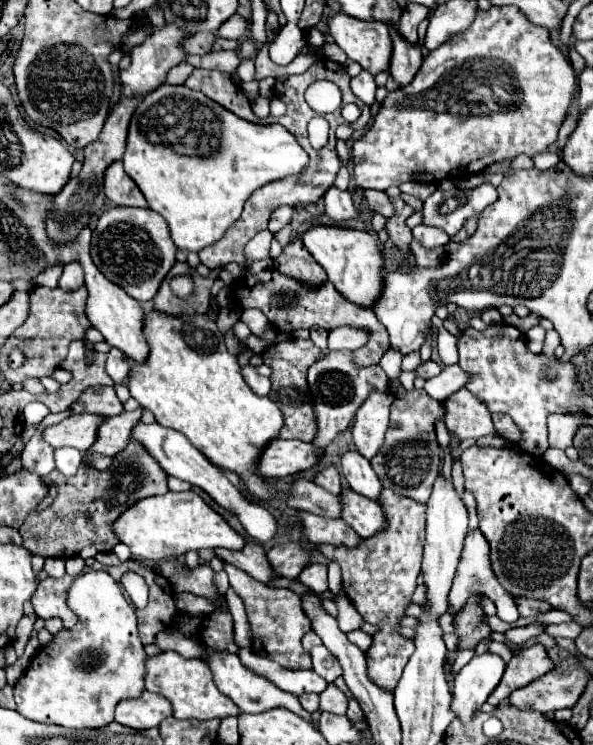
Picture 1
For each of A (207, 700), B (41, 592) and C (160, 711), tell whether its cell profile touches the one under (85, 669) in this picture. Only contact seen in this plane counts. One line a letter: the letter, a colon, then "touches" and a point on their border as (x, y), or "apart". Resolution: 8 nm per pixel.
A: touches (144, 672)
B: touches (70, 607)
C: touches (122, 699)

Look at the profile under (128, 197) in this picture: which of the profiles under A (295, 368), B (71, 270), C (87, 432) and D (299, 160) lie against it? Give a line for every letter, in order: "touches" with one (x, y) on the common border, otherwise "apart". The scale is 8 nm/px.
A: apart
B: apart
C: apart
D: touches (134, 183)

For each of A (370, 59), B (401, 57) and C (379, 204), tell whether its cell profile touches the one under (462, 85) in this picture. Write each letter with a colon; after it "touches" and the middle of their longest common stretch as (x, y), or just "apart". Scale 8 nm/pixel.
A: apart
B: touches (414, 75)
C: touches (374, 188)

